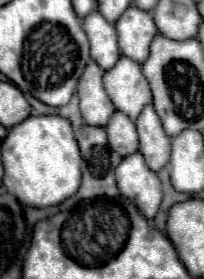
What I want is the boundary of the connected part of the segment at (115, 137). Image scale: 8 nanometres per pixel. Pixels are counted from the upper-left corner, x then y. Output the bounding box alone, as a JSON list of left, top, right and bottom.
[105,111,139,157]

